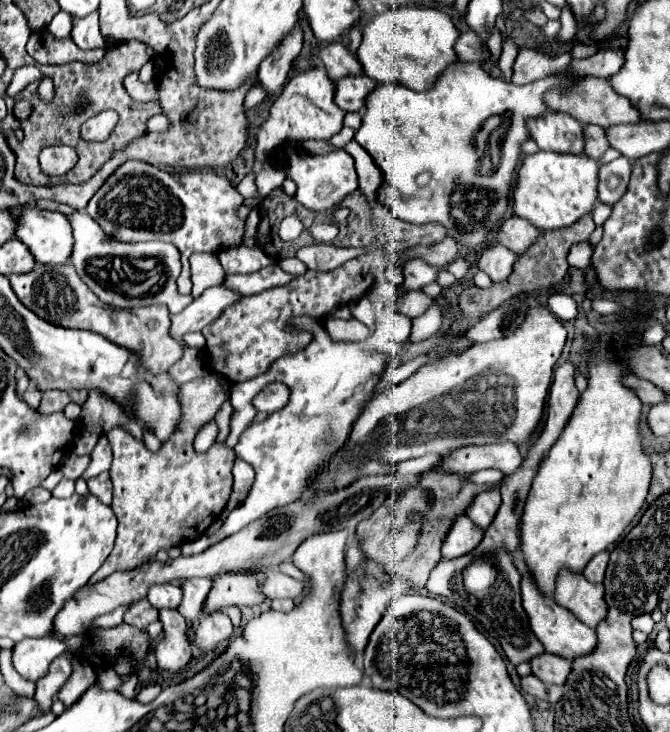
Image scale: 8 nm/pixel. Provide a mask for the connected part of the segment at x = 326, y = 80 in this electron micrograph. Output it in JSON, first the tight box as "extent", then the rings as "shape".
{"extent":[252,67,344,175],"shape":[[[316,67],[292,77],[286,83],[282,95],[274,101],[268,121],[256,133],[256,147],[254,147],[256,161],[254,161],[252,173],[258,175],[264,167],[262,155],[272,153],[272,149],[276,145],[280,147],[284,141],[288,141],[288,137],[300,137],[300,141],[330,139],[342,129],[342,117],[344,117],[344,111],[334,103],[334,85],[332,85],[332,79],[326,75],[324,67]]]}

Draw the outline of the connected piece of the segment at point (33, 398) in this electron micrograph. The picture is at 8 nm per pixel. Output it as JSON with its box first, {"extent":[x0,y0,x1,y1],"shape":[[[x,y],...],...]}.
{"extent":[24,383,42,407],"shape":[[[30,383],[30,387],[28,387],[26,393],[24,393],[24,401],[26,401],[30,407],[38,407],[40,397],[42,397],[42,391],[40,391],[34,383]]]}

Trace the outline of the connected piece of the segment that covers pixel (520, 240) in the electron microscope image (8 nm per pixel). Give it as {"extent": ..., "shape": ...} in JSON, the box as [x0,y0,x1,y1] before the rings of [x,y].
{"extent":[498,217,538,255],"shape":[[[510,217],[498,229],[498,243],[520,255],[534,243],[536,235],[538,229],[534,225],[530,225],[522,217]]]}

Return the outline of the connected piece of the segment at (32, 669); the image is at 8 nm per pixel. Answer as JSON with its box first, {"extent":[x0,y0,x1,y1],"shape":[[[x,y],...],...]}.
{"extent":[12,639,66,681],"shape":[[[22,639],[12,649],[12,665],[24,679],[38,681],[48,673],[50,663],[64,651],[66,645],[56,639]]]}

